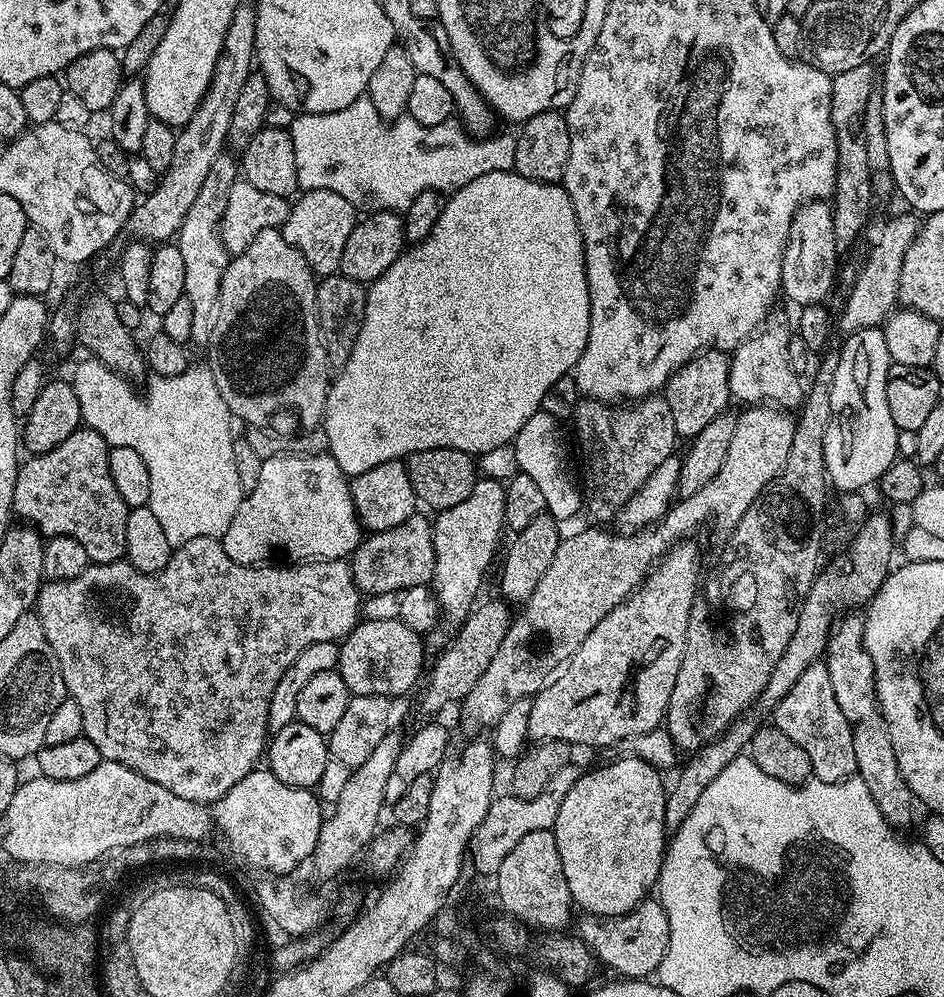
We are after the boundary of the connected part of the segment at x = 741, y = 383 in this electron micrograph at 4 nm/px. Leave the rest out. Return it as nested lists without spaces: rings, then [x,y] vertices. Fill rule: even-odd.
[[[768,322],[743,340],[730,356],[730,390],[733,397],[748,406],[760,406],[767,402],[781,410],[799,409],[806,391],[800,385],[801,377],[790,366],[790,328],[784,324]]]

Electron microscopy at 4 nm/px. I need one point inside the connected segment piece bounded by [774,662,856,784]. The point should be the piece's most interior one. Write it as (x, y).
(809, 714)

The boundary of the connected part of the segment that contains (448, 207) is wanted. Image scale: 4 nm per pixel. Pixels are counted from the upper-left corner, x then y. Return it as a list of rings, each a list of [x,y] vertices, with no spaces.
[[[515,171],[482,174],[482,178],[474,178],[474,182],[466,182],[466,186],[451,193],[445,199],[442,214],[438,214],[438,222],[434,222],[434,230],[430,230],[428,237],[413,243],[396,259],[394,266],[390,266],[390,270],[367,285],[366,291],[368,297],[362,330],[354,342],[354,350],[350,350],[350,358],[329,383],[322,421],[328,439],[327,455],[338,462],[349,478],[366,474],[366,470],[382,466],[382,462],[404,460],[418,450],[453,448],[469,454],[481,454],[513,443],[518,430],[522,430],[533,414],[540,411],[546,390],[550,390],[558,378],[569,375],[575,369],[578,358],[582,358],[582,350],[586,350],[586,338],[590,334],[590,290],[586,282],[582,230],[578,226],[574,206],[560,184],[539,184],[536,180],[516,175]]]

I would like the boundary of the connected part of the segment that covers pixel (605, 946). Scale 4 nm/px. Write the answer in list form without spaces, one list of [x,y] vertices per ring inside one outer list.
[[[645,898],[634,910],[624,916],[605,916],[591,921],[588,928],[587,939],[590,947],[596,954],[596,959],[601,965],[613,968],[613,973],[624,978],[648,978],[659,969],[662,958],[666,956],[666,946],[670,944],[670,918],[666,918],[666,910],[660,905],[659,899]]]

